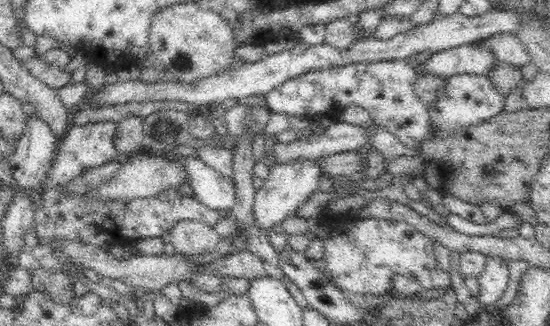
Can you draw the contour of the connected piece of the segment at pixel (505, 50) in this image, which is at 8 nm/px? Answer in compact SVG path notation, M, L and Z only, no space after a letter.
M496 33L478 41L477 45L490 50L499 61L512 65L524 66L530 62L530 54L520 40L510 33Z

